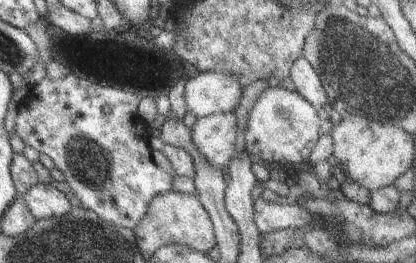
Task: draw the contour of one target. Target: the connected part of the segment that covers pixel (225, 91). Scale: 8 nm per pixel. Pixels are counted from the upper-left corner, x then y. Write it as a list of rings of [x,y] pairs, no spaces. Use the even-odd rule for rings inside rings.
[[[192,73],[184,86],[185,110],[193,112],[196,119],[210,113],[234,111],[243,87],[236,77],[226,73]]]

